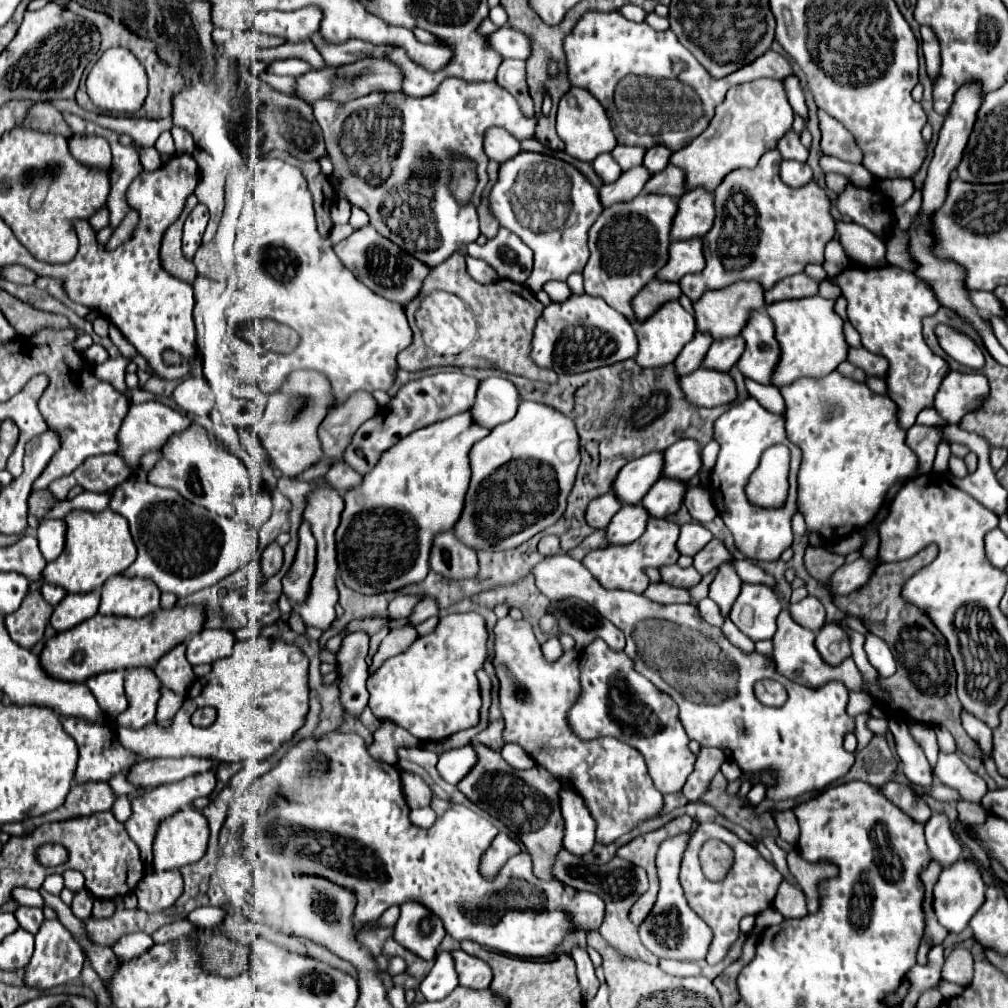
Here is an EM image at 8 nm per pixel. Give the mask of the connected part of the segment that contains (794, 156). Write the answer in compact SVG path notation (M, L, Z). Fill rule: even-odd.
M793 130L787 132L787 134L779 140L777 150L781 152L783 160L797 160L797 162L803 162L803 164L807 162L807 156L809 156L807 148L799 142L799 136L797 136Z

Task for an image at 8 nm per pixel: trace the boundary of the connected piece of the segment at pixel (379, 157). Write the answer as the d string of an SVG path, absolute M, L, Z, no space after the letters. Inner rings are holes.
M447 78L439 84L439 88L431 94L431 96L423 96L423 98L413 98L413 96L407 96L405 92L387 92L387 94L369 94L369 96L363 96L363 98L357 98L353 102L347 102L347 104L337 104L337 102L331 102L331 100L317 100L313 104L313 112L315 112L315 118L323 130L323 136L325 136L325 146L327 146L327 152L329 152L329 158L333 162L333 178L339 180L339 190L343 194L343 198L347 198L353 206L361 208L367 212L369 216L369 222L371 226L381 232L383 236L387 236L391 242L399 244L405 252L411 252L415 258L419 258L421 262L429 264L429 266L437 266L441 264L445 258L449 258L453 252L459 252L459 250L465 250L467 244L475 242L479 238L479 222L477 222L477 206L479 206L479 200L481 200L481 192L487 184L487 154L483 152L483 132L491 126L503 126L507 128L517 140L523 140L523 138L531 138L535 134L535 126L537 126L537 116L523 116L521 108L519 108L519 102L515 100L515 96L511 96L503 86L499 86L497 82L465 82L465 80L459 80L459 78ZM451 156L465 156L473 162L477 162L477 172L479 172L479 184L473 192L473 202L467 202L467 204L459 204L451 190L447 188L449 186L449 180L451 180L451 170L449 170L449 162L451 162Z

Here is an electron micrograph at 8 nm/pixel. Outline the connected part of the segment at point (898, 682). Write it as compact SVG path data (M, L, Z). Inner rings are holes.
M929 544L919 554L915 554L909 560L893 562L893 564L881 564L875 572L875 576L859 590L839 596L831 592L833 604L841 610L841 604L845 606L845 614L859 618L871 634L879 636L887 642L891 648L895 660L897 660L897 674L889 680L881 678L881 684L889 688L891 694L891 712L901 712L903 716L915 718L923 724L941 724L945 726L957 740L957 750L983 758L977 744L967 736L967 732L961 726L961 710L957 692L955 692L955 666L951 660L951 652L947 648L945 636L931 624L931 618L917 608L915 604L907 604L901 596L901 588L915 572L919 572L923 566L931 564L937 556L937 546Z

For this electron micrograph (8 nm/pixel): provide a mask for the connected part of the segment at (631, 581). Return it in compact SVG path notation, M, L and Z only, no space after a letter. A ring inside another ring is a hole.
M651 518L645 534L639 540L635 540L631 544L609 544L607 548L591 550L583 558L583 564L603 584L603 588L611 588L611 590L619 588L619 590L643 594L647 590L647 582L649 582L643 568L647 568L647 566L659 568L663 564L675 564L679 558L679 552L675 546L677 538L679 538L679 526L675 522Z

